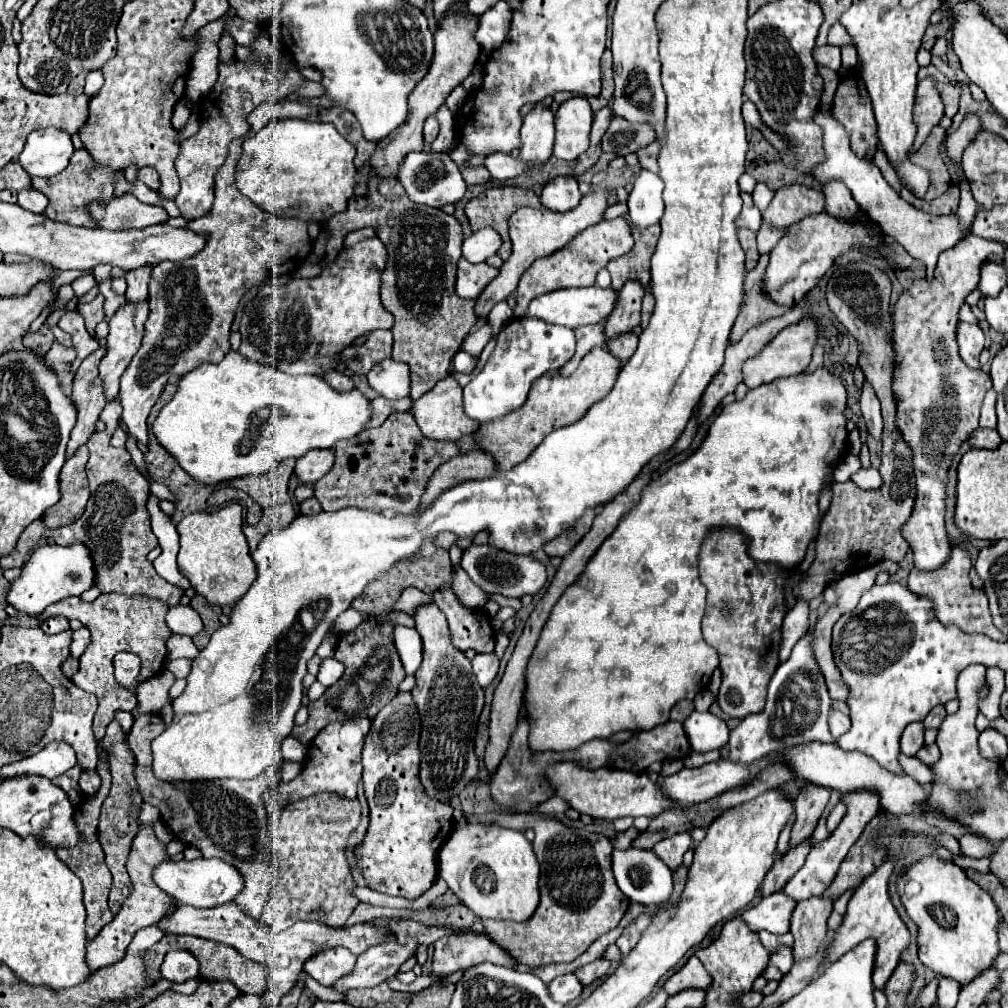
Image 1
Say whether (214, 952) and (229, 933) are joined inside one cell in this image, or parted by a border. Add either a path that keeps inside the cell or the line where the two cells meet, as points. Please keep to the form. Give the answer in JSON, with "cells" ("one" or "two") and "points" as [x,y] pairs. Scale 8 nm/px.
{"cells":"two","points":[[179,935],[200,937],[230,945],[237,950],[241,957],[257,963]]}

